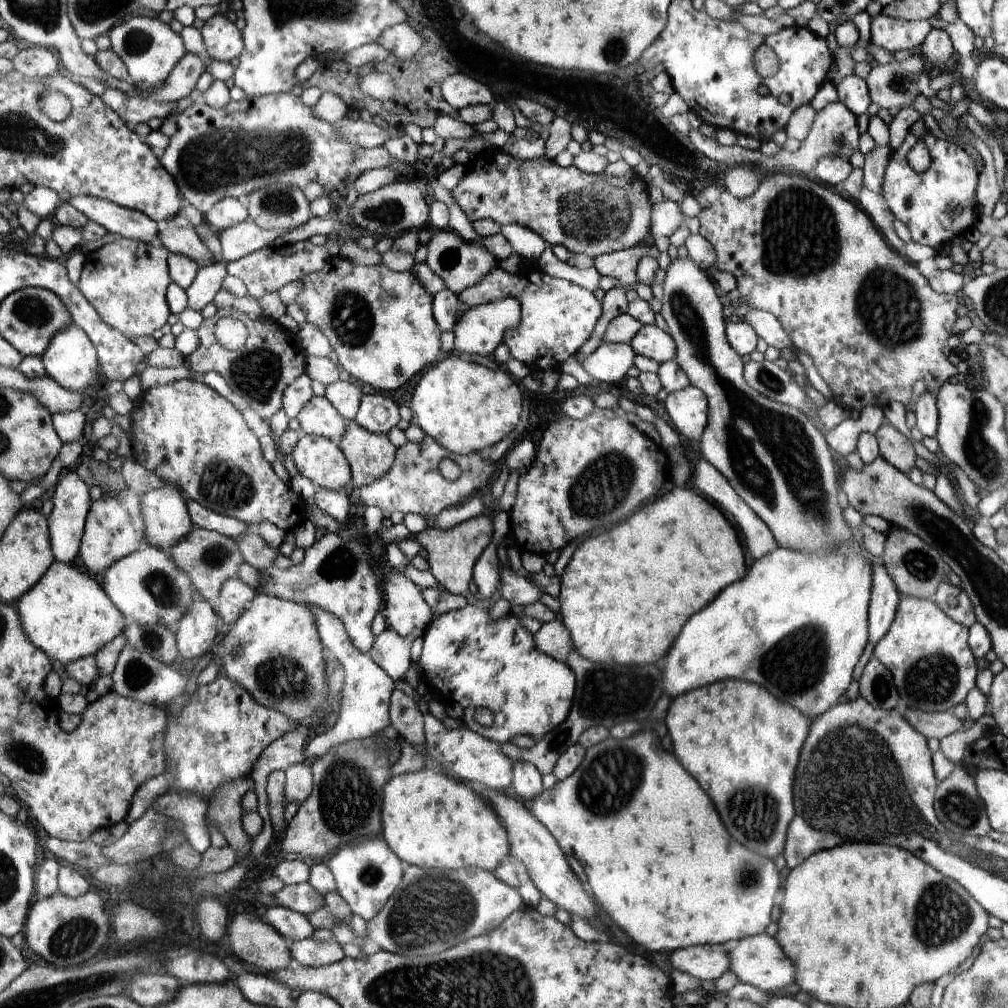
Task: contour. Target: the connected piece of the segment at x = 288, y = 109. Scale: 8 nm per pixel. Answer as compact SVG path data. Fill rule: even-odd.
M290 92L251 97L242 102L231 101L220 110L207 106L202 100L183 105L182 110L174 117L178 132L169 139L168 148L158 155L158 162L172 176L184 203L192 205L202 216L224 198L243 200L246 194L266 186L294 186L304 191L306 184L318 182L325 192L339 200L355 176L350 175L350 166L354 160L352 152L357 146L348 142L344 144L334 128L336 123L329 124L320 120L318 116L314 116L312 109Z

